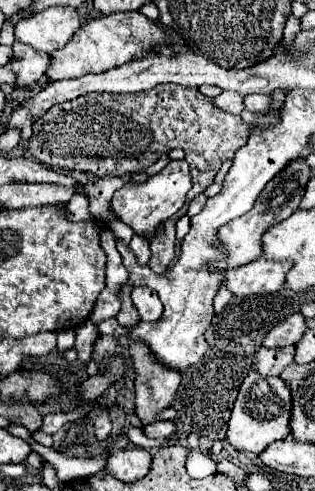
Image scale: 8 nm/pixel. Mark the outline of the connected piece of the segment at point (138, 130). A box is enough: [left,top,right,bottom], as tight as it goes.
[27,83,249,219]

